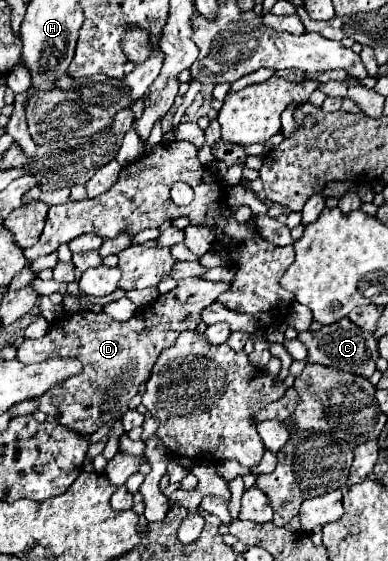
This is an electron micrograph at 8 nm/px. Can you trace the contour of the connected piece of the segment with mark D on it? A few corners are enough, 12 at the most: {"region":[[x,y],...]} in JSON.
{"region":[[181,279],[129,321],[77,311],[17,349],[83,371],[31,399],[91,435],[229,283]]}

